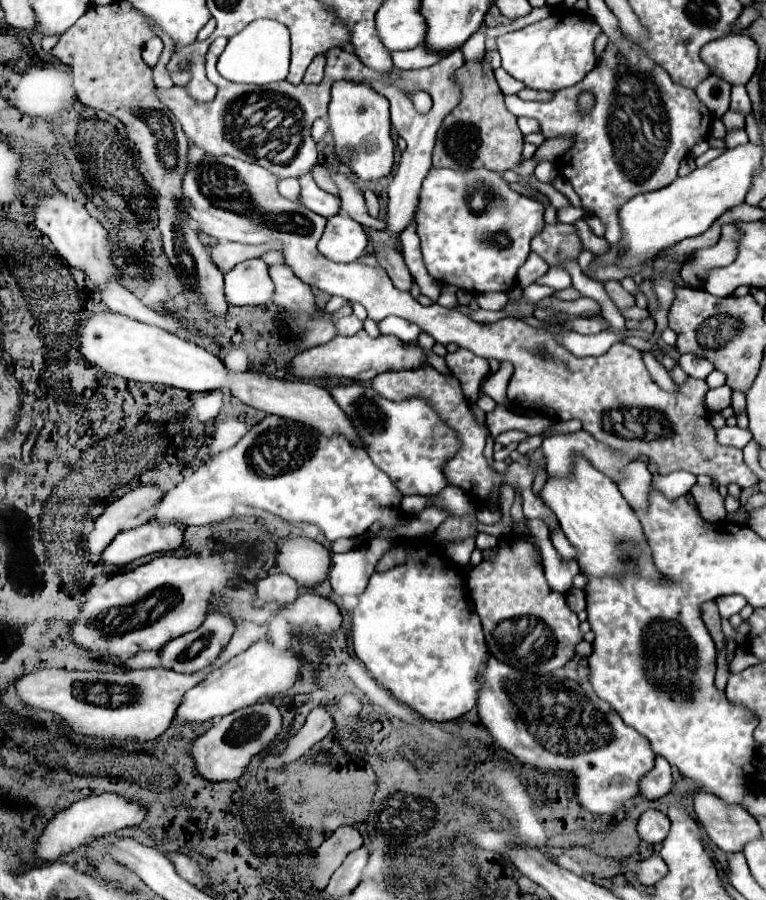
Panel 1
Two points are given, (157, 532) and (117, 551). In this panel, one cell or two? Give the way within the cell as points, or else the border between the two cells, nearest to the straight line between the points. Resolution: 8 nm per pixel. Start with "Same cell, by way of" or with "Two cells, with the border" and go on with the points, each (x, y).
Same cell, by way of (137, 537)

